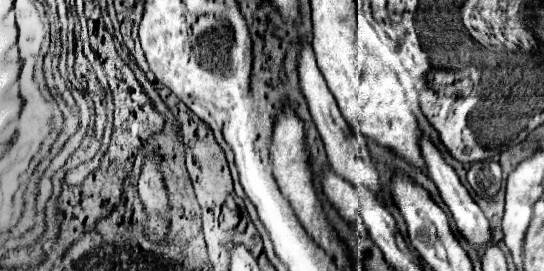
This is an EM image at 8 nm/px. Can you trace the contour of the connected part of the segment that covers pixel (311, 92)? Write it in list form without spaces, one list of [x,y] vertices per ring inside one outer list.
[[[302,38],[302,44],[300,44],[300,54],[298,54],[298,78],[300,78],[300,88],[302,88],[302,94],[308,102],[308,110],[312,114],[312,120],[316,122],[316,128],[324,140],[324,146],[326,146],[326,154],[328,154],[328,162],[330,166],[340,174],[344,176],[346,180],[350,180],[356,188],[370,188],[372,192],[380,192],[380,180],[378,180],[378,172],[370,160],[370,154],[368,154],[368,148],[360,148],[358,140],[356,140],[356,134],[352,132],[350,124],[344,120],[344,116],[340,114],[338,110],[338,104],[332,96],[332,92],[328,90],[326,86],[326,80],[324,76],[320,74],[320,68],[316,64],[316,56],[314,56],[314,50],[310,48],[312,44]]]

